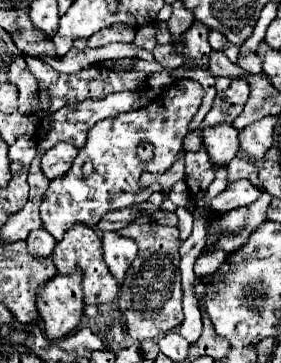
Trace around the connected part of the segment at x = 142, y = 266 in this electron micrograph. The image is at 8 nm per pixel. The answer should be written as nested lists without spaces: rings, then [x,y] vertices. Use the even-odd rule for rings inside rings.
[[[148,222],[142,226],[128,224],[126,228],[118,230],[118,234],[134,238],[138,244],[138,256],[132,262],[130,270],[126,272],[126,280],[120,286],[120,298],[118,298],[128,328],[128,336],[134,340],[148,340],[162,336],[182,322],[182,288],[180,288],[180,254],[178,254],[182,240],[178,236],[178,230],[172,226],[162,226],[158,222]]]

